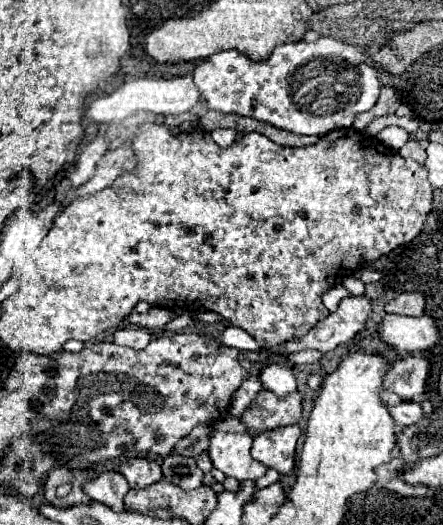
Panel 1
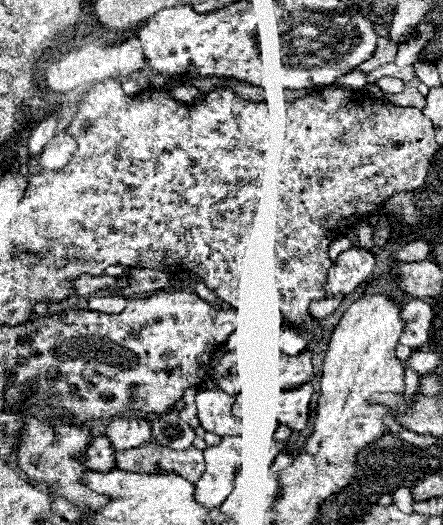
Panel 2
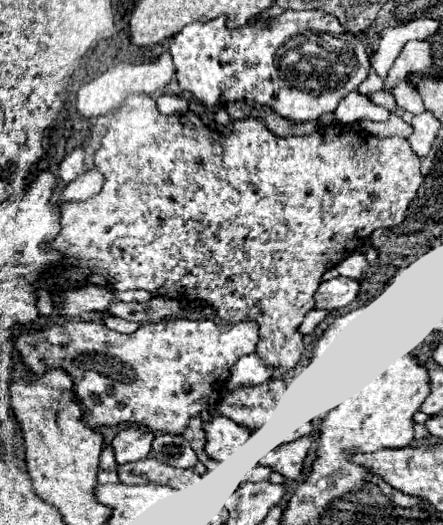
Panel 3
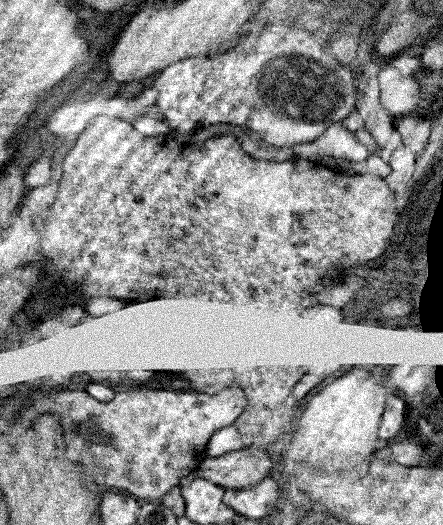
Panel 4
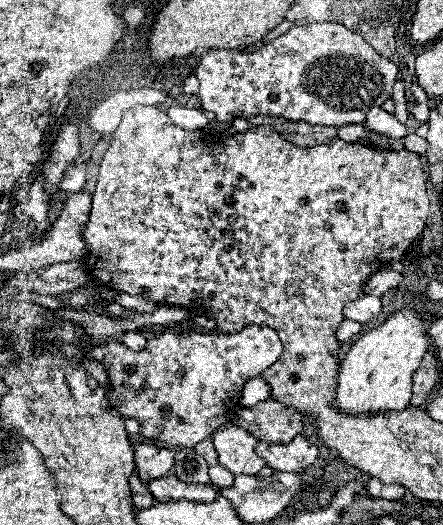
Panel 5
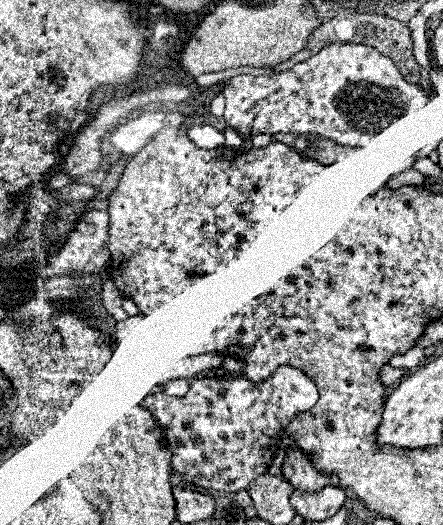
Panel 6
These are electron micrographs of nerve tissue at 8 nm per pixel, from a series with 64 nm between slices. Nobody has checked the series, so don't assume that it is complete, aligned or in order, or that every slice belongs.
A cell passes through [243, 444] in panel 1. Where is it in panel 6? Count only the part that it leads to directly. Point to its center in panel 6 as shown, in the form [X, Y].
[273, 495]

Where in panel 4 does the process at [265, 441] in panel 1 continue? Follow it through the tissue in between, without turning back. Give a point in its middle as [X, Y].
[258, 502]

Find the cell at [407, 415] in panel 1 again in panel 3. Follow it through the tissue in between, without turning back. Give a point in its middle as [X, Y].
[441, 428]

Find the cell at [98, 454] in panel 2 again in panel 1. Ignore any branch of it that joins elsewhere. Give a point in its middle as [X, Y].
[110, 489]

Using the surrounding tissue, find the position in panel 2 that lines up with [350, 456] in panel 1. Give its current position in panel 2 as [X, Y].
[362, 408]

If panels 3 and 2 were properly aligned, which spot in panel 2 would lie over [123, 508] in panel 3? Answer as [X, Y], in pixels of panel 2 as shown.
[130, 494]

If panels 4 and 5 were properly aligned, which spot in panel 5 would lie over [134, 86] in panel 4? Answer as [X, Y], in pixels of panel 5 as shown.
[172, 72]

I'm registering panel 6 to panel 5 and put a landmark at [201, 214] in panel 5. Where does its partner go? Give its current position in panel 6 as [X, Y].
[217, 230]

